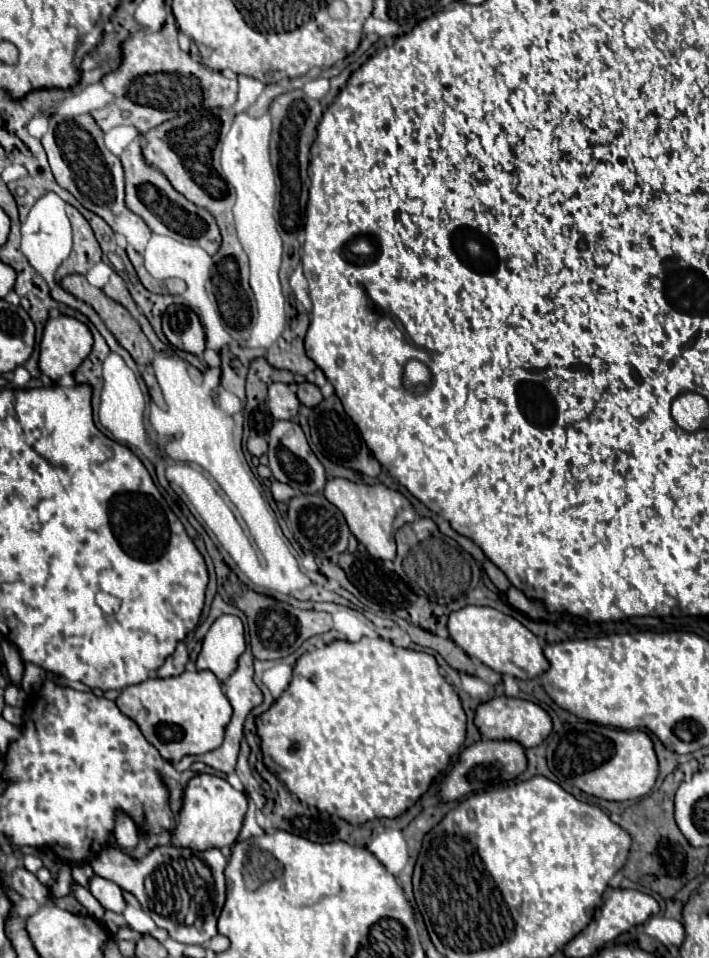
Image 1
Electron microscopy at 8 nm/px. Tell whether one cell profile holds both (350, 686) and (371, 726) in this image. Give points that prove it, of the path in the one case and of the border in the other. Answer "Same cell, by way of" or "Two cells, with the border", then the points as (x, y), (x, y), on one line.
Same cell, by way of (360, 706)

